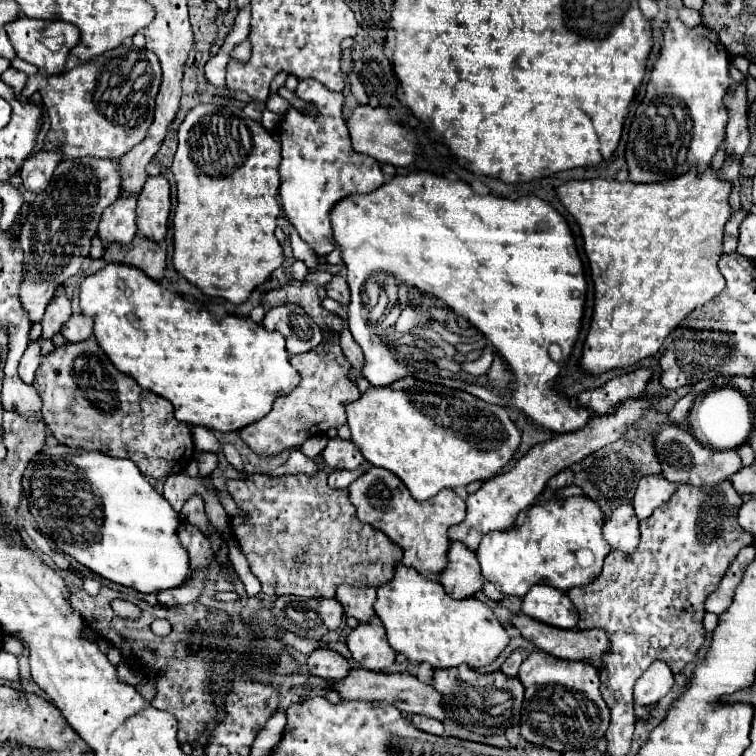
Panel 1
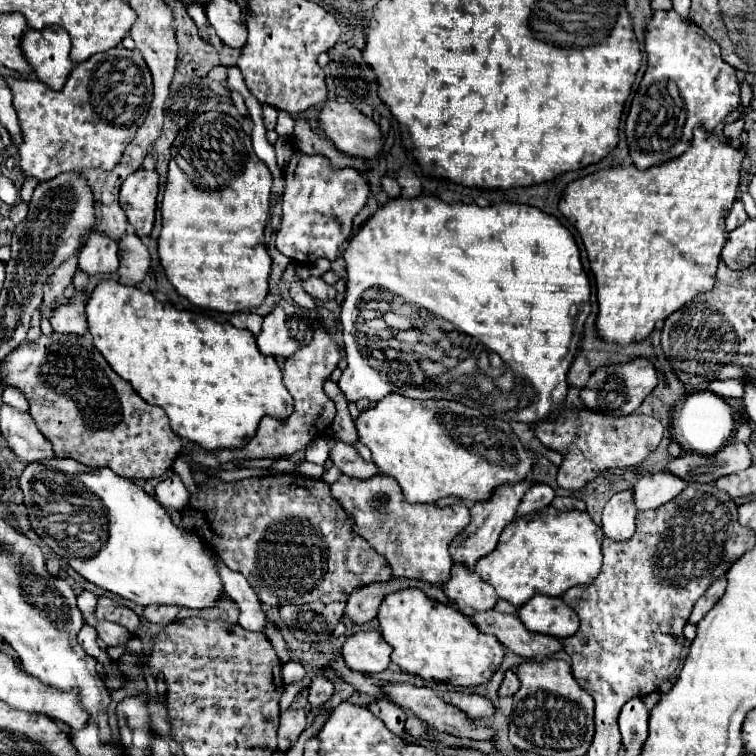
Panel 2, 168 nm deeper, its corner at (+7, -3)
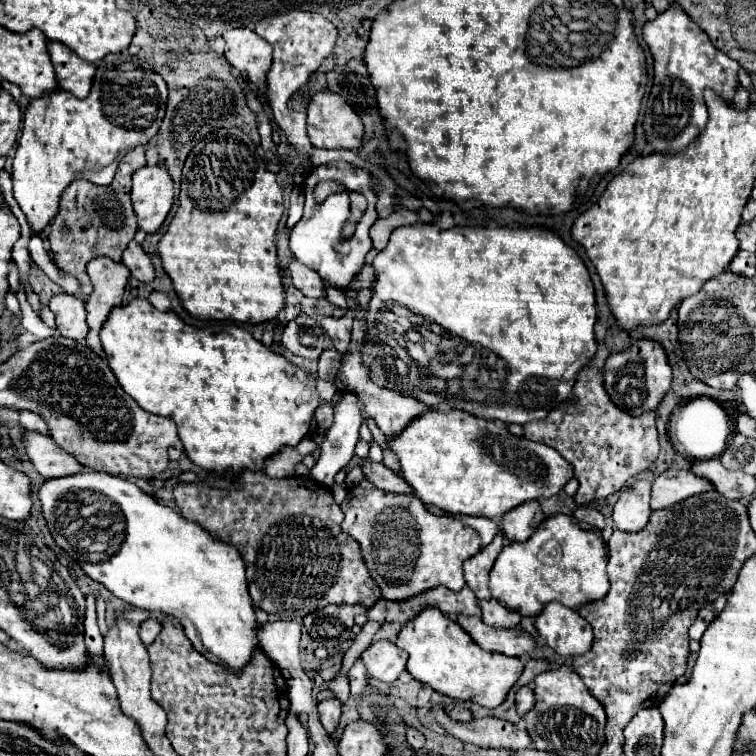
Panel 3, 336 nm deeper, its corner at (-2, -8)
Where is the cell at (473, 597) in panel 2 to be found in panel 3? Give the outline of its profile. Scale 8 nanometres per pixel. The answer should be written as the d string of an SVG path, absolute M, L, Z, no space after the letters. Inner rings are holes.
M490 597L490 599L478 599L478 603L480 603L480 609L482 609L482 621L486 625L492 625L496 629L518 627L520 615L516 615L516 611L508 611L494 597Z

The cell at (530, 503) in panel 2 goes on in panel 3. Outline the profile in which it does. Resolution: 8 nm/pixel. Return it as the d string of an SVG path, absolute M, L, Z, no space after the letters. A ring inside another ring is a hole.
M538 501L522 503L520 507L508 511L500 523L504 535L510 541L526 541L534 529L544 521L544 511Z

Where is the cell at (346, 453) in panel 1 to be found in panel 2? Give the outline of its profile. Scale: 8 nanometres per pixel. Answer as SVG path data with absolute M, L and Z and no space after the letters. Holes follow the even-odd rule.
M335 442L331 454L329 454L331 462L345 474L345 476L353 476L353 478L373 478L379 474L377 466L373 462L365 462L359 452L355 450L355 446L345 444L345 442Z

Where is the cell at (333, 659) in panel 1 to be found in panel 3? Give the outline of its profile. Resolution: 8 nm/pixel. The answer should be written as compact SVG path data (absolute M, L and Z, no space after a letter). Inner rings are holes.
M326 699L326 701L320 701L318 703L318 715L320 715L320 721L324 725L324 729L332 735L338 727L338 721L340 721L340 713L342 713L342 703L338 699Z

